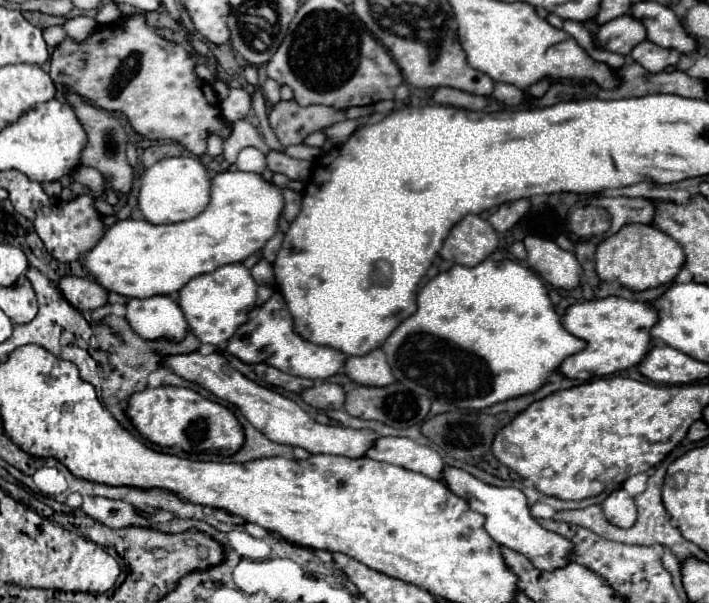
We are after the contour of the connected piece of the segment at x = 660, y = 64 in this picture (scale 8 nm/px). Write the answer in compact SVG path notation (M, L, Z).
M644 40L644 42L640 42L640 44L632 50L630 56L632 56L640 66L644 66L648 72L656 74L656 72L666 70L668 66L676 66L676 64L678 64L678 58L680 58L680 52L660 48L660 46L656 46L654 42Z

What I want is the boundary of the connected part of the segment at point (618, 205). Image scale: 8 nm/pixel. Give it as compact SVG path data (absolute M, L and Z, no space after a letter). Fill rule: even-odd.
M598 198L596 206L602 206L612 216L608 234L616 234L624 224L650 224L654 216L654 204L646 198Z

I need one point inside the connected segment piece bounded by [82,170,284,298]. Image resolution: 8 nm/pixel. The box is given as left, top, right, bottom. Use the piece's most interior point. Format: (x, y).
(136, 259)

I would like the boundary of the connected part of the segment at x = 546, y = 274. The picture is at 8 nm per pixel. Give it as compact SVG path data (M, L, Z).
M528 236L524 246L528 250L528 266L548 284L562 290L572 290L580 284L582 266L572 252L562 250L552 240L542 240L536 236Z

